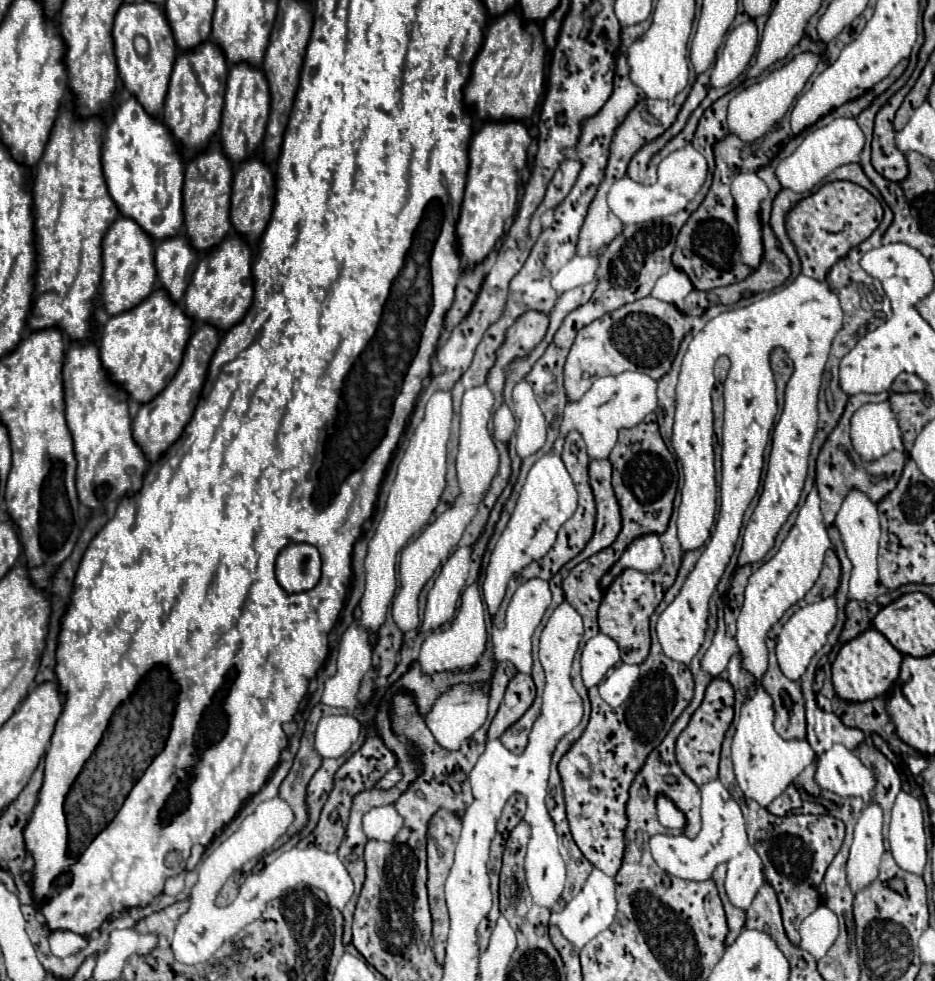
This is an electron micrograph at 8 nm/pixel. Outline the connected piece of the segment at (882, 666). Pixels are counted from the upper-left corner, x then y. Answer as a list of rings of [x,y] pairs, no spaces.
[[[868,629],[868,633],[862,633],[860,637],[856,637],[856,641],[848,641],[832,663],[832,683],[836,695],[842,701],[852,703],[864,703],[878,697],[886,697],[890,695],[892,685],[900,675],[900,665],[902,653],[894,649],[882,633],[878,633],[876,629]]]

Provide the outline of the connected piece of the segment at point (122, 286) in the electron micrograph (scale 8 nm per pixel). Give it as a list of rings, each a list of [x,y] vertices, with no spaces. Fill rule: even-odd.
[[[118,217],[108,229],[102,241],[102,265],[100,301],[108,315],[120,315],[134,309],[140,301],[148,299],[156,287],[154,243],[132,219]]]

